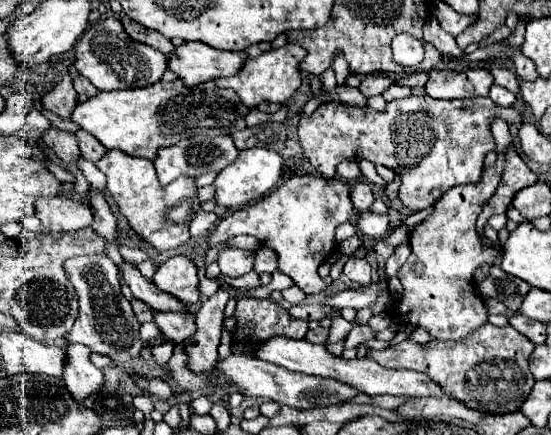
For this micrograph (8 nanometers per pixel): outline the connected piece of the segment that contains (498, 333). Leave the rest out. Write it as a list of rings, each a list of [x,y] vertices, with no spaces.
[[[485,323],[463,337],[463,341],[439,341],[431,339],[419,345],[411,339],[401,341],[383,351],[369,351],[369,357],[387,369],[413,369],[425,373],[433,383],[437,383],[449,397],[461,401],[463,405],[477,409],[481,413],[505,415],[519,411],[531,387],[535,383],[529,371],[529,355],[535,349],[527,337],[519,331],[507,327],[495,327]]]

